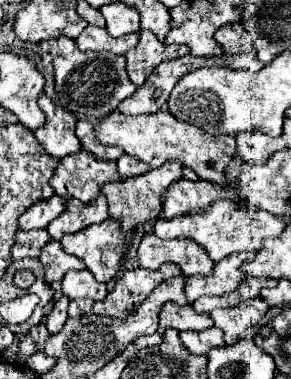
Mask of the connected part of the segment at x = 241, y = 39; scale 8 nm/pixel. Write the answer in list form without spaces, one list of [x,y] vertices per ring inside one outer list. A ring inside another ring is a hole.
[[[242,21],[220,27],[214,37],[222,45],[224,53],[244,53],[248,47],[252,47],[250,35],[246,33]]]

